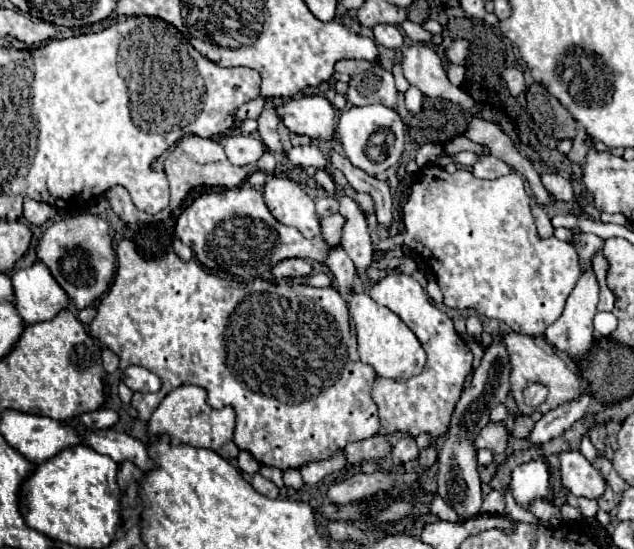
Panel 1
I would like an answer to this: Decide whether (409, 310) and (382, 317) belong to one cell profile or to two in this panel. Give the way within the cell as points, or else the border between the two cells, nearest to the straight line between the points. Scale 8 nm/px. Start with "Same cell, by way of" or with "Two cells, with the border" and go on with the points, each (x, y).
Two cells, with the border (367, 291), (369, 297), (375, 303), (387, 307), (387, 309), (396, 313), (401, 318), (401, 321), (415, 333), (421, 345), (425, 348), (426, 362)

